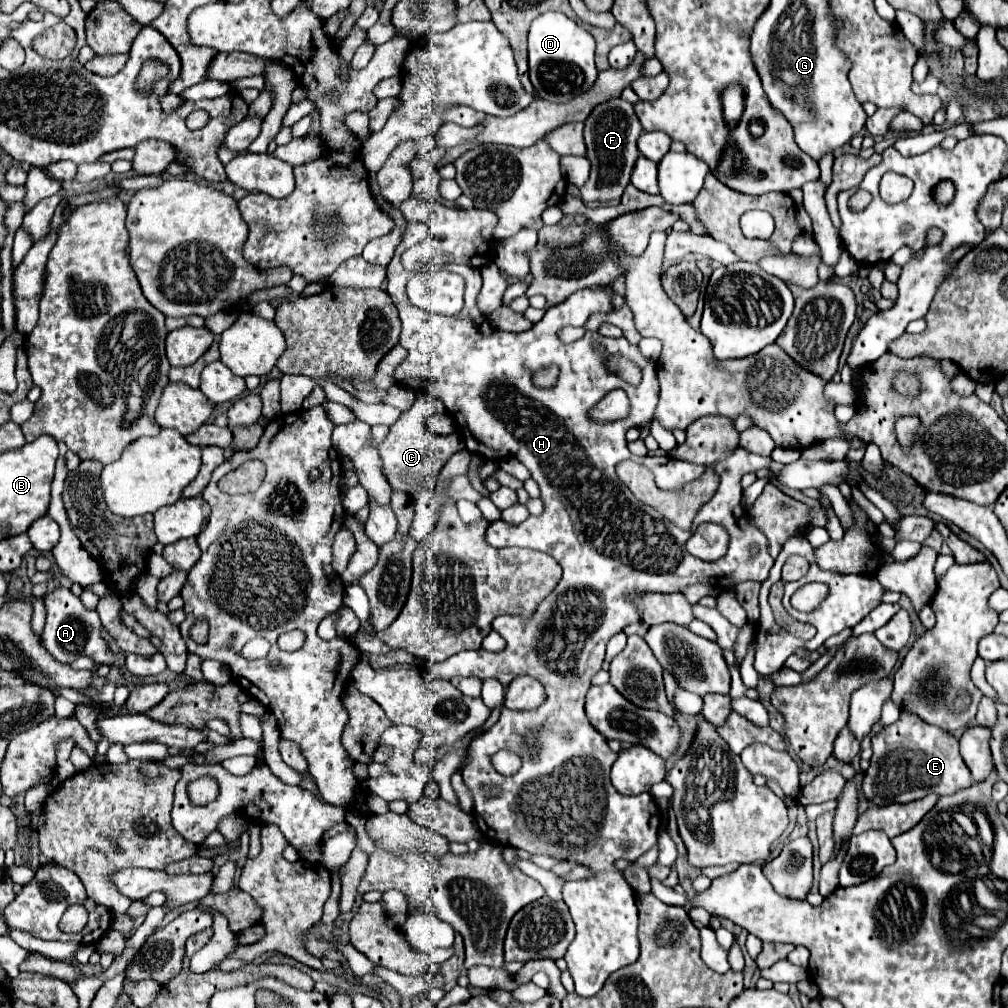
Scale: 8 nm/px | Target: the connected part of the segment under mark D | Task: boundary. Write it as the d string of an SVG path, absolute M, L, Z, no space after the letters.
M563 12L539 14L531 22L527 42L529 42L529 76L539 98L563 104L587 92L593 86L597 78L597 68L593 60L595 40L585 28L577 26Z

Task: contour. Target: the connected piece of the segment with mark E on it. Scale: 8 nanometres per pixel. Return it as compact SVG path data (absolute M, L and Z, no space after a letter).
M903 712L895 724L885 726L871 738L871 742L871 766L865 770L861 784L861 792L871 806L905 804L927 794L953 794L973 784L971 772L959 754L957 738L913 714Z

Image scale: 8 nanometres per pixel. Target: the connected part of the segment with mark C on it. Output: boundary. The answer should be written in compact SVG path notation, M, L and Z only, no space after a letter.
M413 404L407 412L399 416L399 420L391 426L389 434L385 436L385 440L379 444L379 454L385 464L385 474L393 490L403 490L407 494L413 494L413 486L419 478L425 478L427 474L439 476L445 462L455 452L465 448L459 432L453 432L447 436L433 436L425 428L425 420L431 416L431 412L437 412L437 408L443 412L443 404Z

